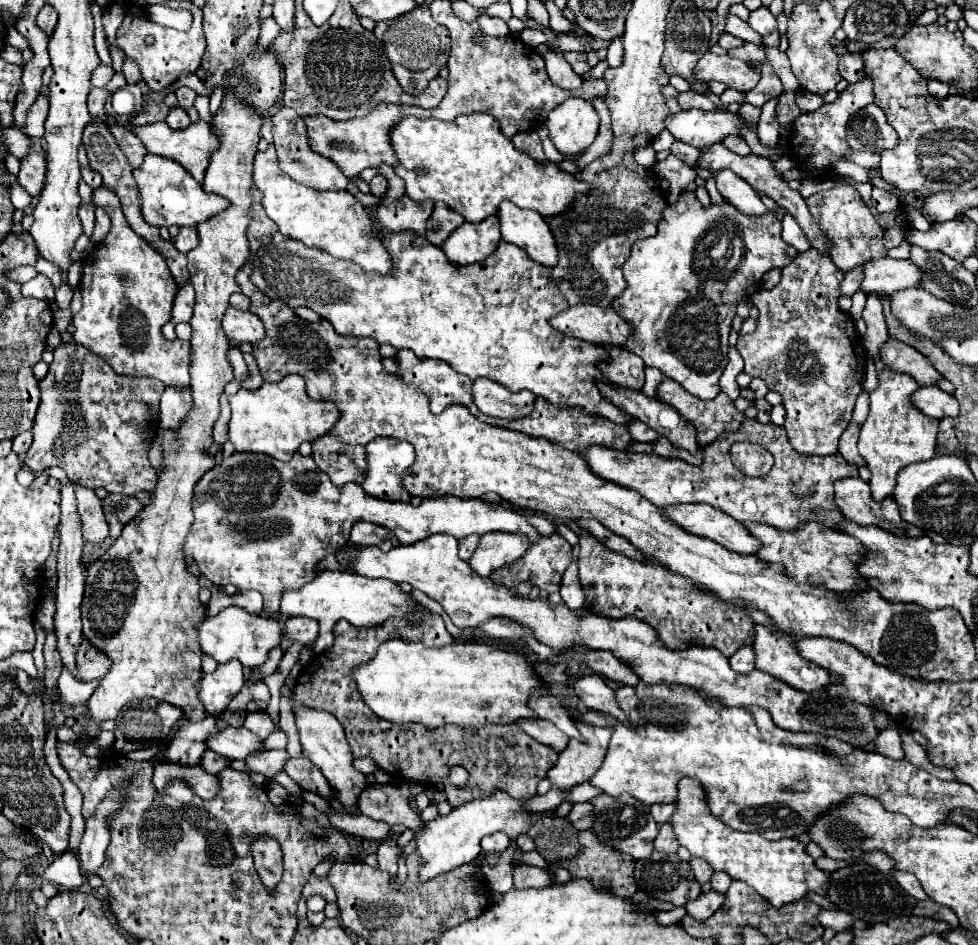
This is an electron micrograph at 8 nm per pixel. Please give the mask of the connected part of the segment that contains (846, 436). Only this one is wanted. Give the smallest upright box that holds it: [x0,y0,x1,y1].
[839,423,865,465]

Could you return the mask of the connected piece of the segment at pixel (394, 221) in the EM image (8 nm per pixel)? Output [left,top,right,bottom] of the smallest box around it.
[376,195,433,235]

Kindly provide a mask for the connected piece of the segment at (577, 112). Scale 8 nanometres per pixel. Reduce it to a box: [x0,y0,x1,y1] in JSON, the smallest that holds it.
[545,97,599,157]

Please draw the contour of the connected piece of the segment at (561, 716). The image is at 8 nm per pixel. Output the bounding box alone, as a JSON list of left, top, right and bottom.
[529,693,583,739]

